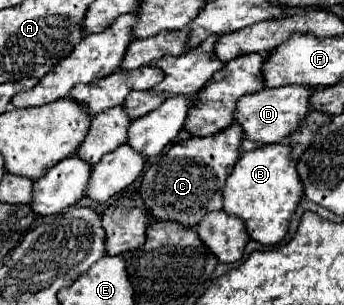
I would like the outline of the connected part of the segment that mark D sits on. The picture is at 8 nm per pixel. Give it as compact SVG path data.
M288 85L288 87L276 87L276 89L262 89L252 95L244 95L238 101L234 121L242 127L242 137L256 141L256 143L280 143L288 133L292 133L300 121L310 113L310 93L312 87L302 87L302 85Z

